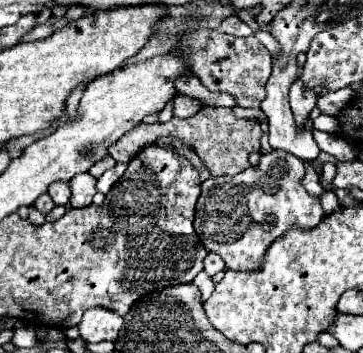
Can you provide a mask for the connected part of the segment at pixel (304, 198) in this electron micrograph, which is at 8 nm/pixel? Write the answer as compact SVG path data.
M272 150L270 154L262 152L260 162L254 168L248 168L234 176L216 176L202 182L202 194L196 204L196 220L194 228L200 236L206 250L216 252L226 262L226 268L232 270L254 270L258 268L258 262L262 260L266 248L282 236L290 226L316 226L324 218L324 210L316 196L310 196L304 186L302 178L306 174L304 160L284 152L284 150Z

